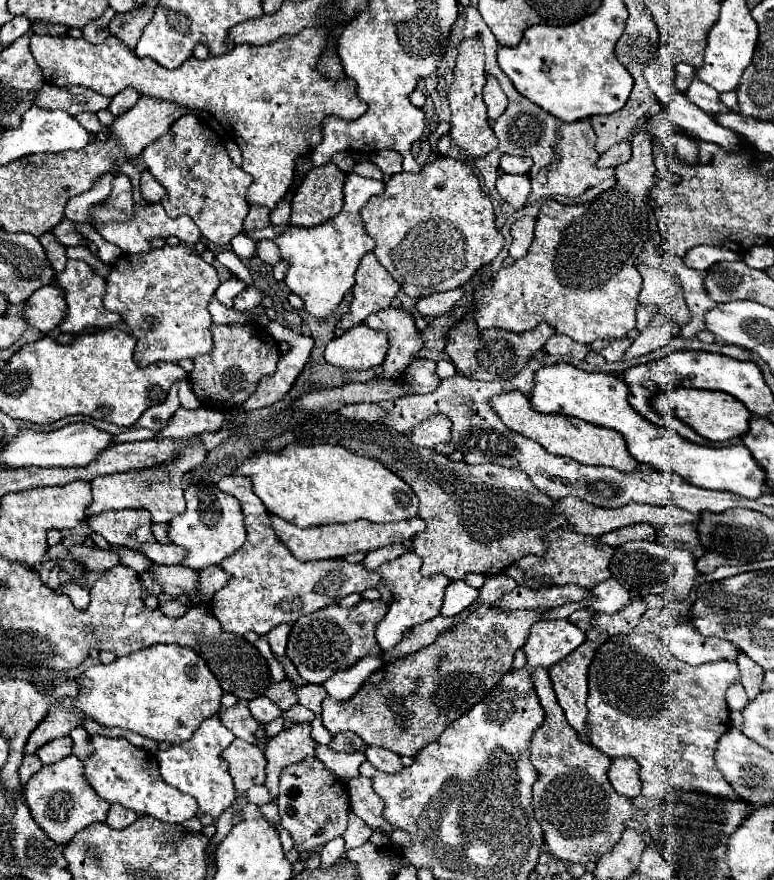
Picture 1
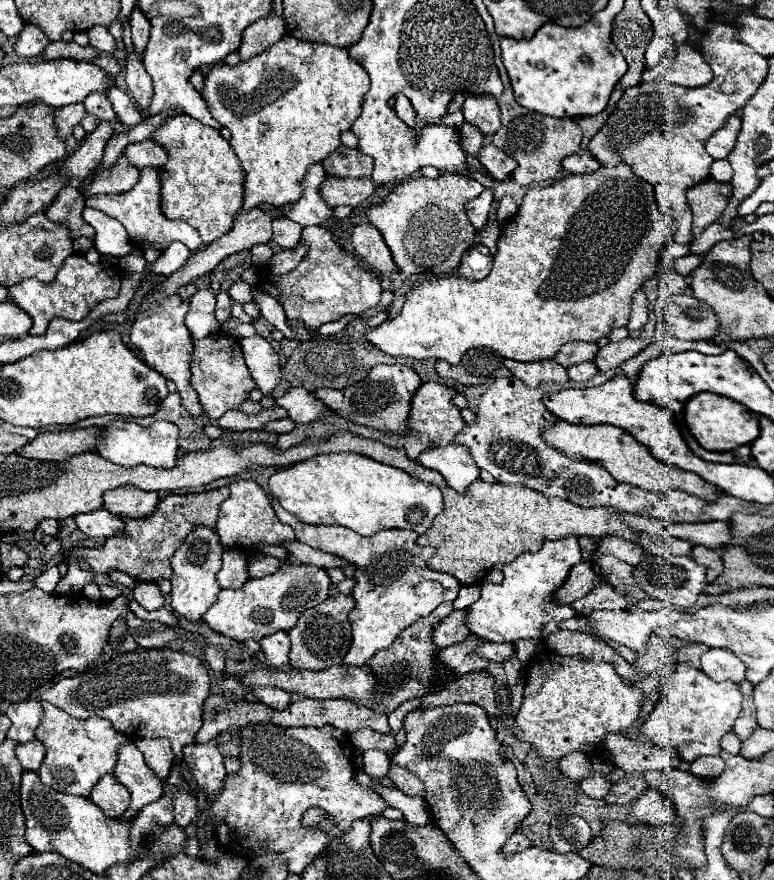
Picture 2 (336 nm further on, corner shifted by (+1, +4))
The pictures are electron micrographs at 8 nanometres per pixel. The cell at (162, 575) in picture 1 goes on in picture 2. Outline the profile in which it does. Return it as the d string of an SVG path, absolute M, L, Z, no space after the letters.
M226 549L224 555L224 565L216 575L216 581L222 589L238 589L240 585L244 585L248 581L248 573L246 573L246 557L240 549Z

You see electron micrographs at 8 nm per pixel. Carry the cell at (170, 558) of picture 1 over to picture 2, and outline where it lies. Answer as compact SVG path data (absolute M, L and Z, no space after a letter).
M104 507L90 511L90 513L80 513L76 515L76 523L80 531L84 531L88 537L114 537L114 535L126 535L124 533L124 523L120 517L108 513Z

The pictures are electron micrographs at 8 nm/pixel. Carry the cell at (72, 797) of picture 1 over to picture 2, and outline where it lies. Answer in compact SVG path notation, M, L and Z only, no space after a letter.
M42 703L44 719L36 731L36 739L40 739L46 747L46 759L38 769L40 781L46 787L52 787L60 793L90 797L90 791L100 781L102 775L110 773L116 763L116 749L128 737L112 727L110 721L92 717L86 721L78 721L66 711L52 707L50 703Z

